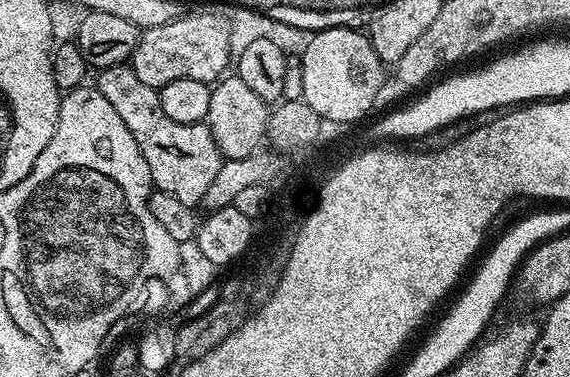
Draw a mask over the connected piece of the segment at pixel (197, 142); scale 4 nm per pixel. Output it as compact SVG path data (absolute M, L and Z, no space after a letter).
M130 64L105 67L98 70L97 76L101 95L109 99L133 139L137 139L137 147L141 147L141 155L145 155L145 163L149 163L154 188L189 206L198 206L225 160L207 124L173 123L173 119L161 111L159 90L141 83Z

